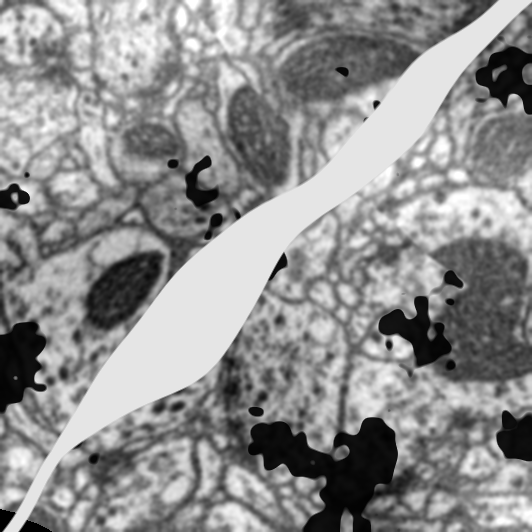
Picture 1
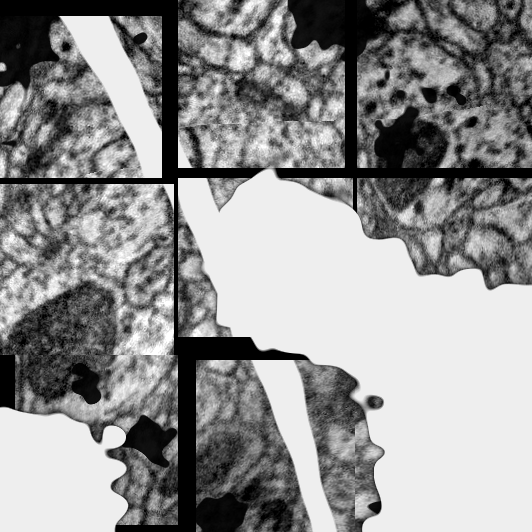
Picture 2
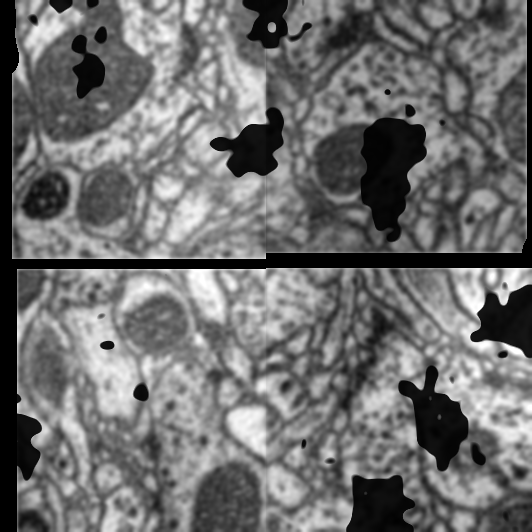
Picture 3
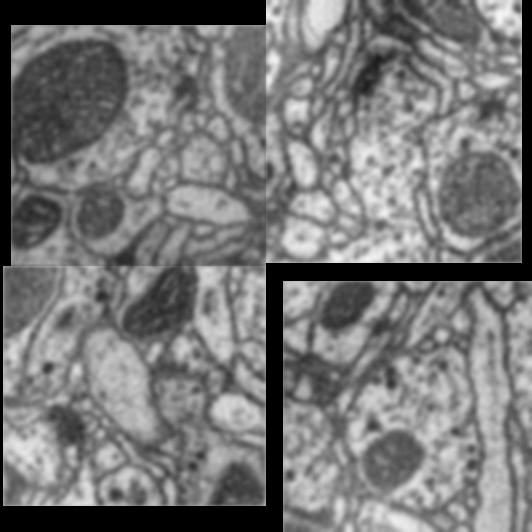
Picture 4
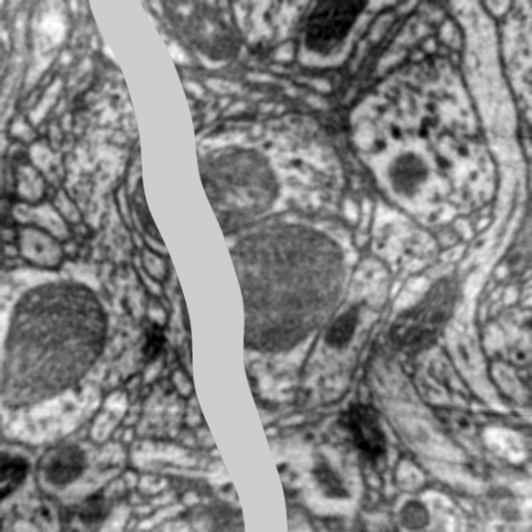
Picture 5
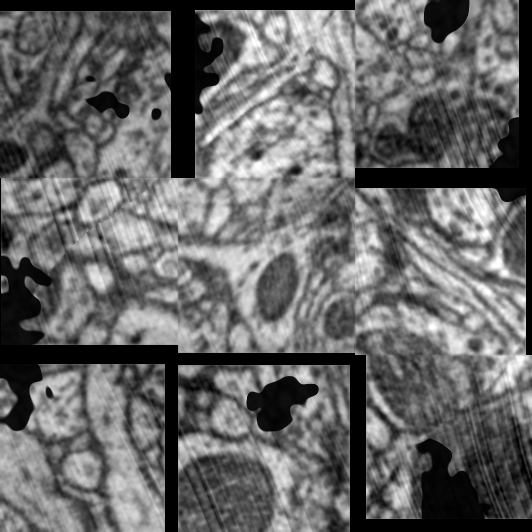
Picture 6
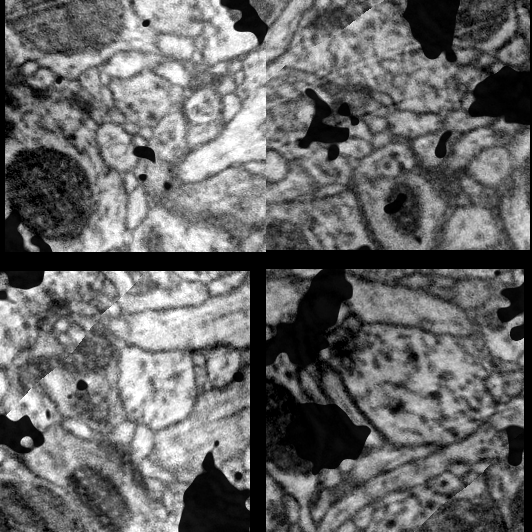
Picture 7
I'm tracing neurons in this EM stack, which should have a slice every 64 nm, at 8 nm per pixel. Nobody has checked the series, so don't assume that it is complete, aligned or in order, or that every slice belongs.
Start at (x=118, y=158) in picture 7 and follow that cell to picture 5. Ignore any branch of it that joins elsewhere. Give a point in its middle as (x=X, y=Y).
(x=115, y=408)

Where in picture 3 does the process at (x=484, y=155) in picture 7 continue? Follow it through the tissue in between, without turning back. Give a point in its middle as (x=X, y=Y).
(x=286, y=489)

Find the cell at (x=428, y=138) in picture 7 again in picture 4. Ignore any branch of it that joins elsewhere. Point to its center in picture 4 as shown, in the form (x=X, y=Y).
(x=306, y=168)

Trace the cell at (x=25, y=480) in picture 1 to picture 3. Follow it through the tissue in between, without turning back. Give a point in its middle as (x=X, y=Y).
(x=436, y=13)

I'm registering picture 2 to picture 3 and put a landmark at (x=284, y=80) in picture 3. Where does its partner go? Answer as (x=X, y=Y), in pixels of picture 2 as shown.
(x=292, y=79)

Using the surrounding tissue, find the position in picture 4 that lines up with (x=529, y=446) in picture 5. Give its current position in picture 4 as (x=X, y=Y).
(x=242, y=418)

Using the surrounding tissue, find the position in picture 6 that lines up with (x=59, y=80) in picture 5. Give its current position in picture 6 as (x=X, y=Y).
(x=103, y=62)

